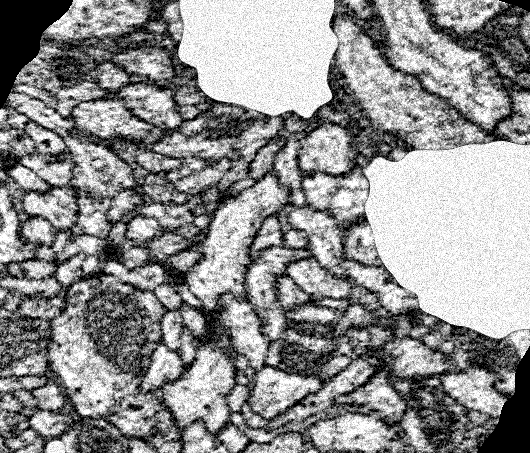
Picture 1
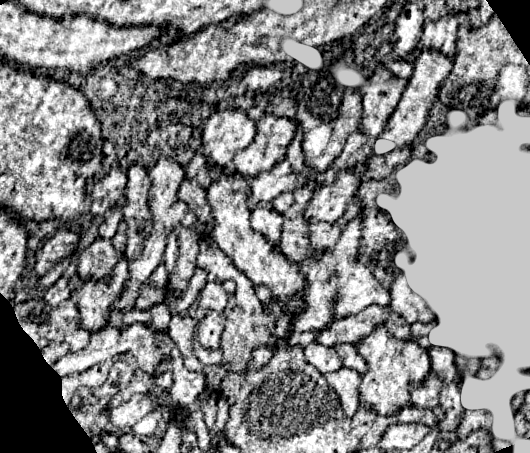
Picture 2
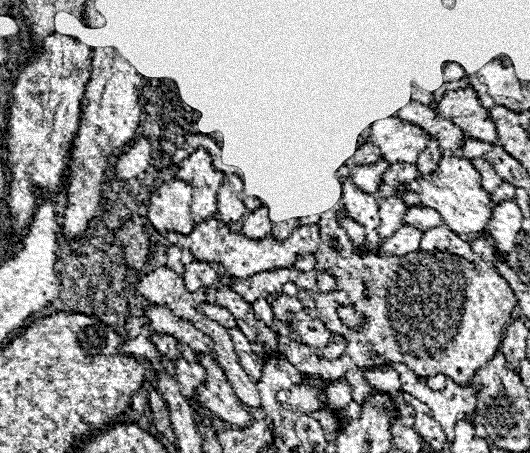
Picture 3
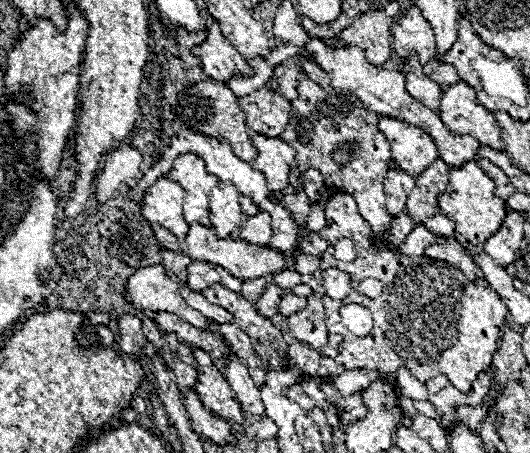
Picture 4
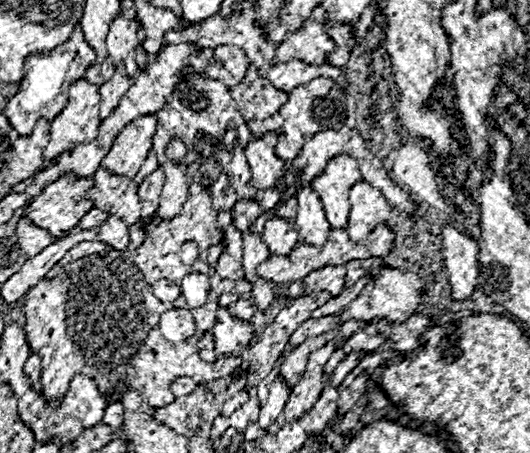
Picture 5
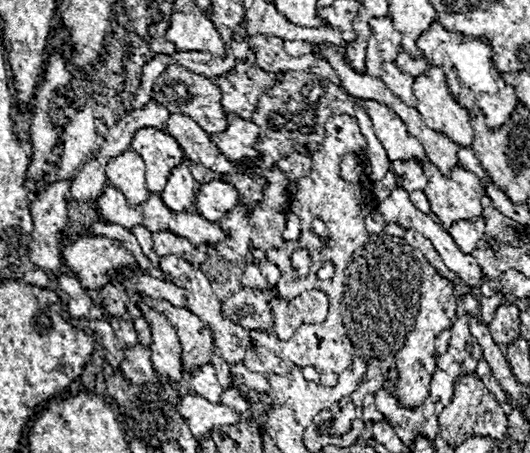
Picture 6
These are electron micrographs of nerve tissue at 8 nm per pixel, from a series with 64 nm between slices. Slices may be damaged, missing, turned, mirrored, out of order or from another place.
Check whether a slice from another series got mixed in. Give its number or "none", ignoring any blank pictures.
none

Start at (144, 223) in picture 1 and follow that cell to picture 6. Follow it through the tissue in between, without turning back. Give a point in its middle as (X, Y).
(251, 310)

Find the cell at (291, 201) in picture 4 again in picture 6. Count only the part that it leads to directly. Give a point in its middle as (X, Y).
(251, 190)

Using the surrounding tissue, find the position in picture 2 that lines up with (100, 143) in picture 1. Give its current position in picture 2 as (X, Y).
(120, 329)

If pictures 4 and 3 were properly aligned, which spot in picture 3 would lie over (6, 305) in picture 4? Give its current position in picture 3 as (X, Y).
(12, 310)

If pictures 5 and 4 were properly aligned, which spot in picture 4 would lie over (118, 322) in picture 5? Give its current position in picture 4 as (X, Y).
(410, 327)

